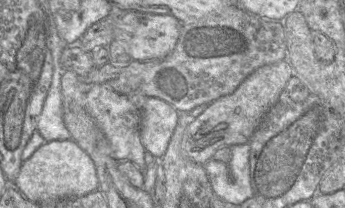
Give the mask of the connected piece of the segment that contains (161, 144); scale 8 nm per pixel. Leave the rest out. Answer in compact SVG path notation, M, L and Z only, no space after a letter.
M148 97L142 109L141 142L156 159L162 159L178 122L179 112L162 99Z

